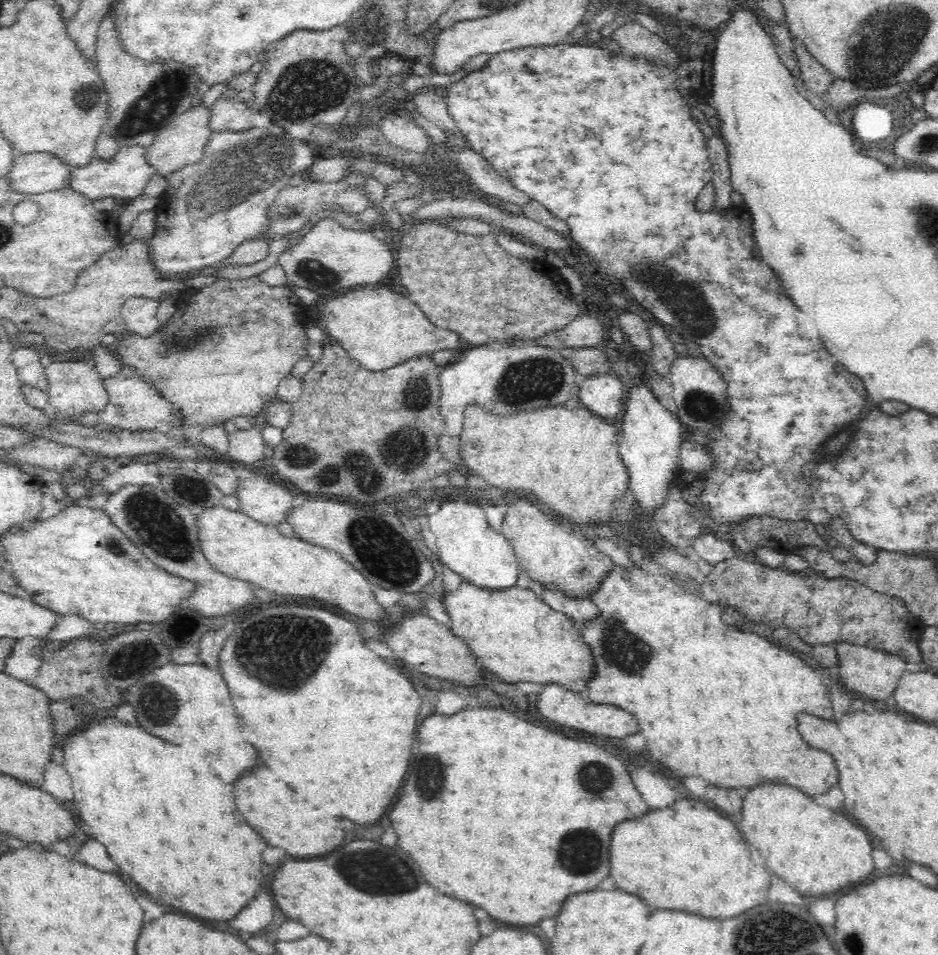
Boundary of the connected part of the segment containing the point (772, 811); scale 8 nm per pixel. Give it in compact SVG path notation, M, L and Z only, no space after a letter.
M768 783L756 786L743 796L743 806L740 814L741 821L738 829L743 838L758 848L762 858L766 860L766 868L776 872L786 884L800 894L808 896L828 896L828 892L836 892L844 886L854 886L864 882L872 874L874 860L872 860L872 844L868 834L858 828L852 820L842 816L840 812L824 805L816 804L814 798L806 796L800 789L788 784Z

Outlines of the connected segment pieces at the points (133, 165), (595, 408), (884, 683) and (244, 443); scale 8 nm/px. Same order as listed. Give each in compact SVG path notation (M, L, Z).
M142 145L126 146L121 148L110 159L104 160L96 156L92 157L90 164L84 167L72 167L72 178L66 187L82 193L84 197L93 200L112 196L117 202L125 198L138 198L144 194L150 178L154 176L154 167L146 159L147 148Z
M614 373L590 376L578 387L578 397L574 404L584 405L597 417L610 420L622 410L626 388Z
M838 642L835 647L840 667L837 679L847 692L853 696L868 698L879 705L893 696L903 672L906 671L906 661L900 655L847 642Z
M253 425L248 430L237 429L229 434L229 450L226 460L252 464L256 460L264 459L270 450L262 438L262 432L261 426Z

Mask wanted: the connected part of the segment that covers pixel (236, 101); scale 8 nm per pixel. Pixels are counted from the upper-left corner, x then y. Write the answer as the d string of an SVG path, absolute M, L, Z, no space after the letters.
M226 94L210 107L210 124L212 132L223 130L243 131L249 129L250 116L258 113L255 106L247 106L234 94Z

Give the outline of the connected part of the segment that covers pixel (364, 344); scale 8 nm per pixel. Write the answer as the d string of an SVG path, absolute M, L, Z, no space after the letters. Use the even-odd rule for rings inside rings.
M358 288L319 305L318 325L365 369L383 371L414 357L464 347L458 333L432 324L424 311L390 288Z

